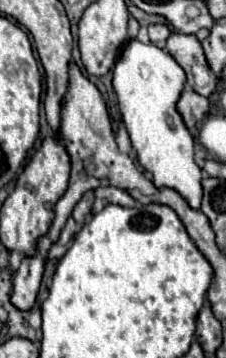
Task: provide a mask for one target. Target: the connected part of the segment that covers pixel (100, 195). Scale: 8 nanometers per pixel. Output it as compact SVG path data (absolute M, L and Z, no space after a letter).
M97 187L95 189L93 213L99 213L109 203L115 203L115 205L121 205L121 207L135 207L135 199L129 193L125 193L123 189L117 189L117 187Z

